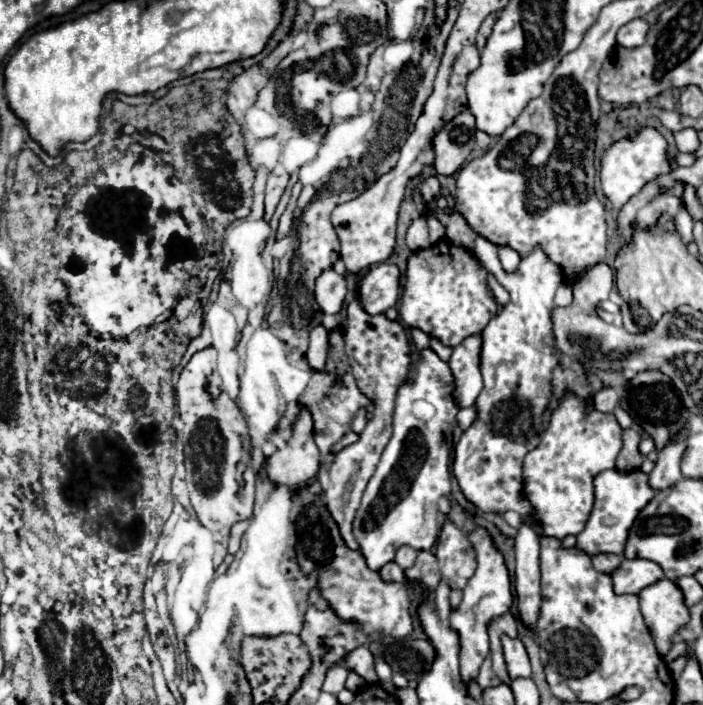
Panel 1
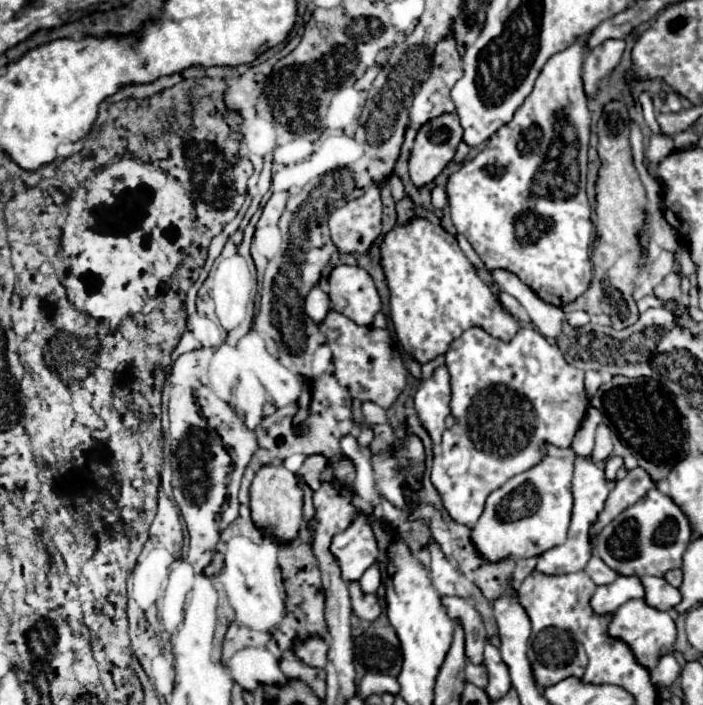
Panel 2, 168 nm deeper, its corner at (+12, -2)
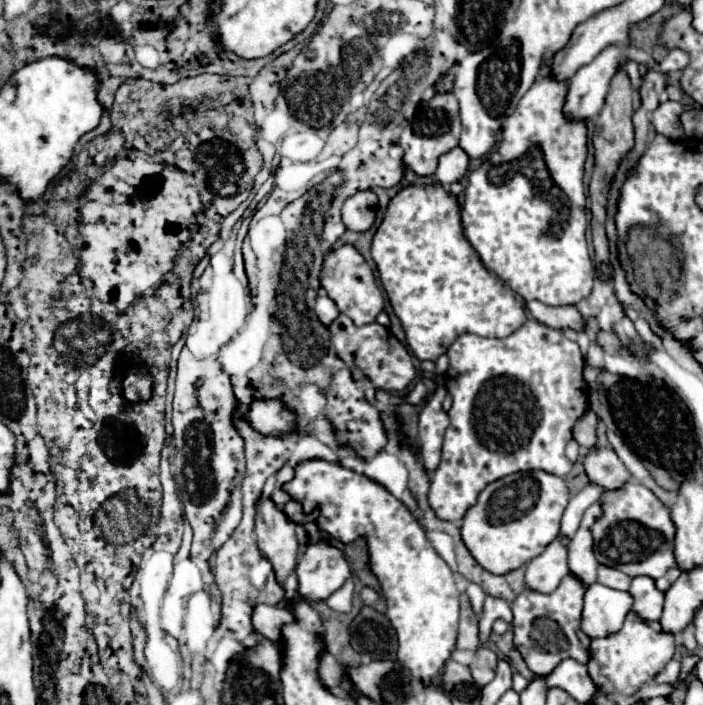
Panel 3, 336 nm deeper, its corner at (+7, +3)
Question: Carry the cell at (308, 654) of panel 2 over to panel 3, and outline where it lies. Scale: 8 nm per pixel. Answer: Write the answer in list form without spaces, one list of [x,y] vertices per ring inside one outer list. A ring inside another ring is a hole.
[[[259,603],[253,611],[253,627],[259,635],[267,637],[269,641],[281,641],[283,635],[283,627],[295,623],[293,613],[287,607],[271,607],[271,605],[263,605]]]

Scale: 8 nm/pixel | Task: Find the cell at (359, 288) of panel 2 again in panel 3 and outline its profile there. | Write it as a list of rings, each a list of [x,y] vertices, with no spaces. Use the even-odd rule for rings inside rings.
[[[343,245],[341,249],[335,249],[325,255],[323,271],[321,271],[321,287],[335,301],[339,311],[349,315],[357,325],[373,323],[375,317],[383,311],[383,295],[375,283],[373,271],[365,263],[363,255],[351,245]]]

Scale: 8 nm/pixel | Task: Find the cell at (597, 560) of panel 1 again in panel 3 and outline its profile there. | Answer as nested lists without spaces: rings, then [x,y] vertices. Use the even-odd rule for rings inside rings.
[[[599,565],[599,569],[597,569],[597,583],[607,585],[607,587],[613,587],[613,589],[623,589],[623,591],[627,591],[629,585],[631,585],[631,577],[625,575],[623,571],[613,569],[613,567]]]

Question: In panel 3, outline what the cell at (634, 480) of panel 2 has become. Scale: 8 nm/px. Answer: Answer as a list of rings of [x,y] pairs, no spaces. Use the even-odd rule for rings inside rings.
[[[603,501],[593,503],[583,519],[581,519],[581,527],[579,531],[573,535],[571,545],[569,545],[569,569],[575,575],[581,575],[581,579],[585,579],[585,585],[595,583],[597,579],[597,559],[593,553],[593,535],[591,535],[591,527],[597,519],[601,519],[603,515]]]

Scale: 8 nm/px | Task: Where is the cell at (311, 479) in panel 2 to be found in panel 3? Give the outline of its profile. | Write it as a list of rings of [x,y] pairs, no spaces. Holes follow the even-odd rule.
[[[291,499],[291,501],[283,507],[283,511],[285,511],[285,513],[289,515],[289,519],[293,519],[295,523],[313,521],[313,519],[317,519],[317,517],[319,517],[319,509],[311,511],[311,513],[305,513],[305,511],[303,511],[303,505],[301,505],[299,501],[295,501],[295,499]]]

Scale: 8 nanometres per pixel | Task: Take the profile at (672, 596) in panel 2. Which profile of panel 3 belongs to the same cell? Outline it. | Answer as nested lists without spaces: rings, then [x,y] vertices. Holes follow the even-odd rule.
[[[635,577],[629,593],[635,597],[633,611],[637,611],[637,615],[649,621],[657,621],[661,617],[665,593],[655,587],[655,581],[651,577]]]

